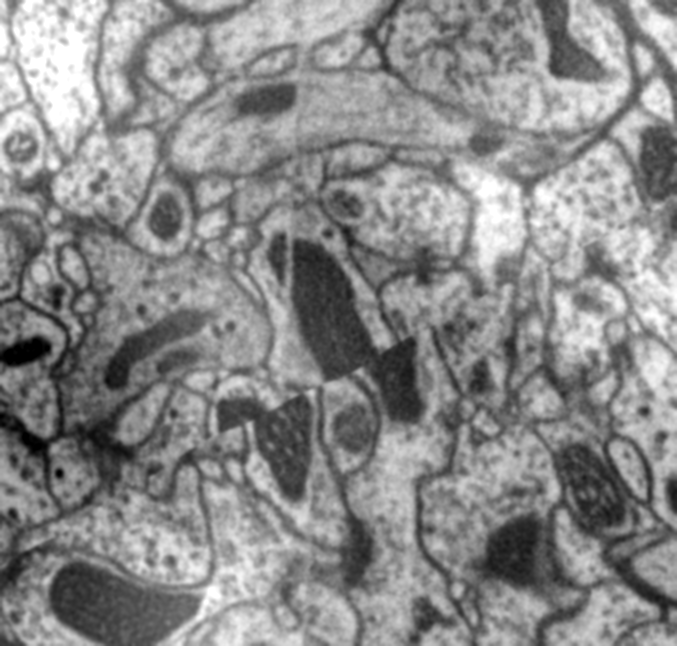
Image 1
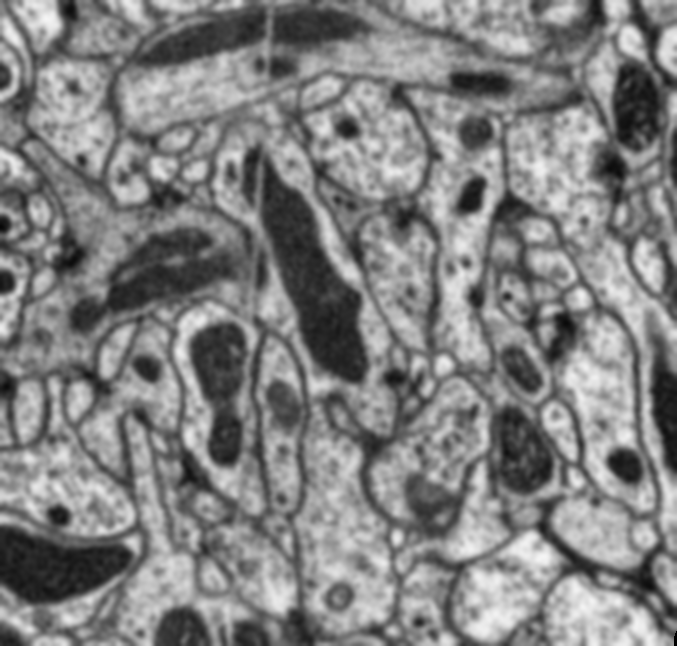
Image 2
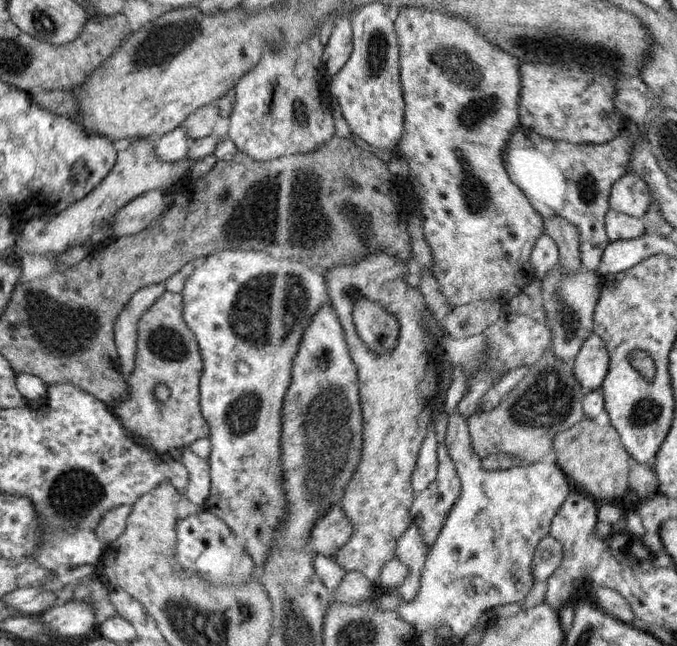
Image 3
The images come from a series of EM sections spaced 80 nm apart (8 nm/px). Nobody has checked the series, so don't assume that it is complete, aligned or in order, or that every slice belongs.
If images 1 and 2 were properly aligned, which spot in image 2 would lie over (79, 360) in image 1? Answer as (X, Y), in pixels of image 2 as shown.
(47, 291)

